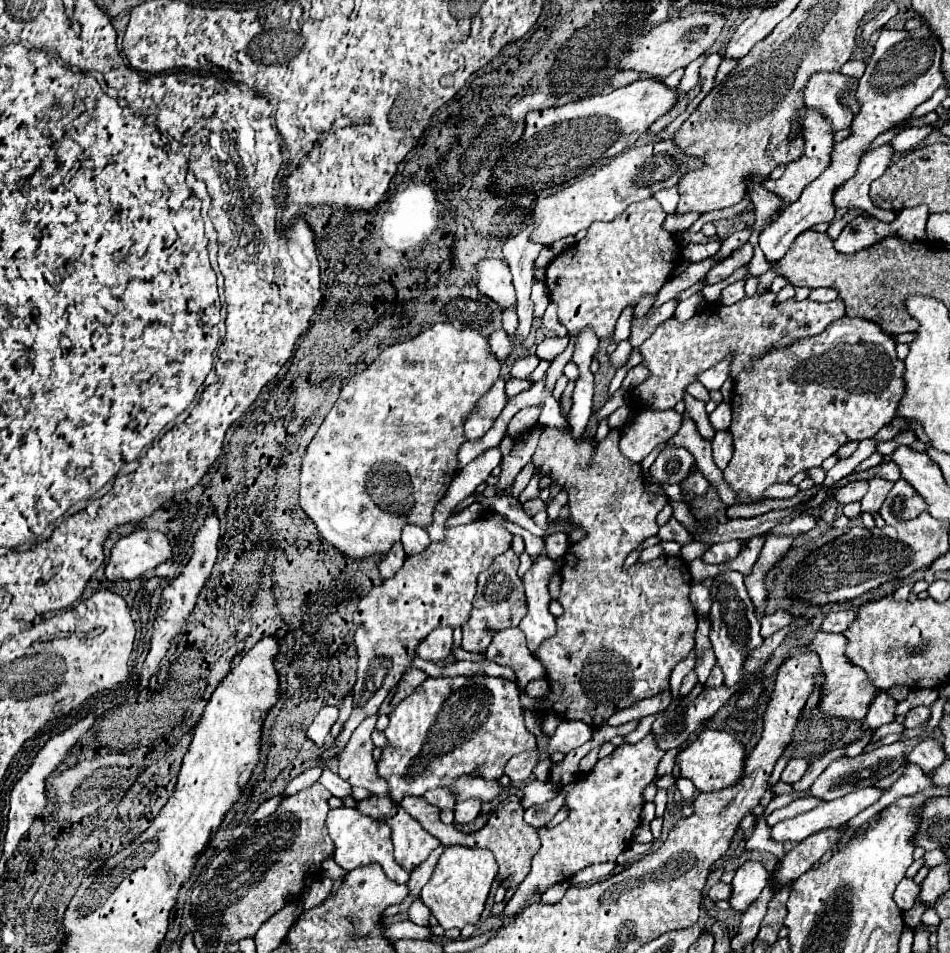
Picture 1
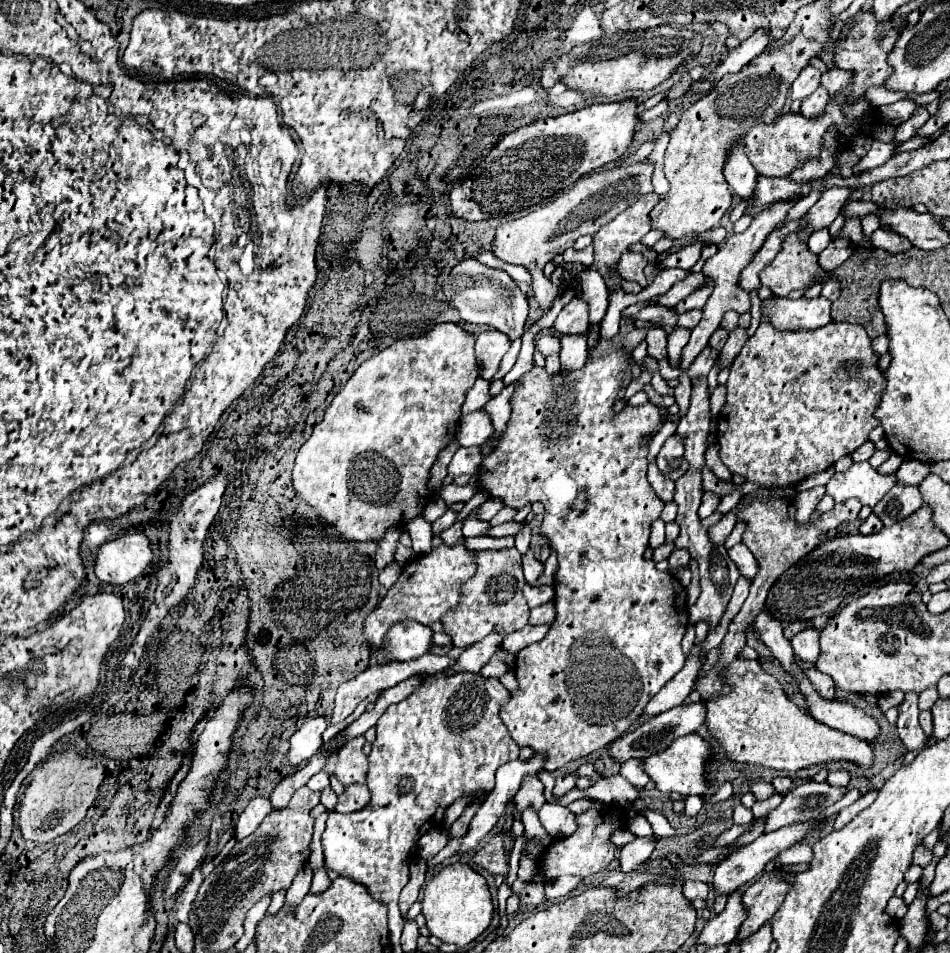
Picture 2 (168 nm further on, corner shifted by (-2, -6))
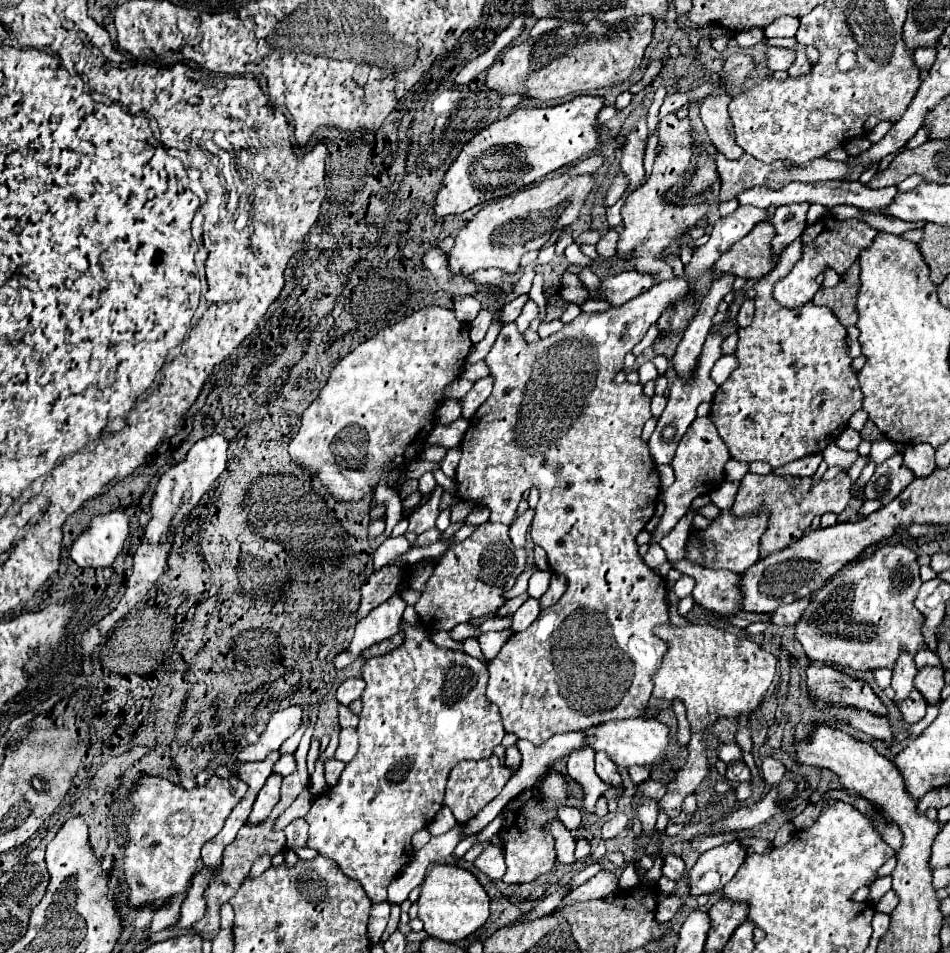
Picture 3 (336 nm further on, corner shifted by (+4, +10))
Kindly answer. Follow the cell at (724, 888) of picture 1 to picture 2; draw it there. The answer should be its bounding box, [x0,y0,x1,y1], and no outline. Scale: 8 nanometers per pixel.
[684,880,710,900]

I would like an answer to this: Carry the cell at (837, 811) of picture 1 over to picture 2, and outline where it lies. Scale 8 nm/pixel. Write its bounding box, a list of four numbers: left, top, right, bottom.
[712,818,828,894]

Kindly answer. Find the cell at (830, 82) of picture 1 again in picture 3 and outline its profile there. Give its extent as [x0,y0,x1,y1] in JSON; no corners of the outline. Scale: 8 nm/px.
[766,46,794,72]

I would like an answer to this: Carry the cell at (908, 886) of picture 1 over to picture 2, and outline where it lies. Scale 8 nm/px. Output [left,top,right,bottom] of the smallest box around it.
[886,896,908,920]

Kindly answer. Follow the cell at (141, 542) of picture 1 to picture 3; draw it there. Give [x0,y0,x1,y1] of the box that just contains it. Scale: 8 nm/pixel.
[70,512,128,568]

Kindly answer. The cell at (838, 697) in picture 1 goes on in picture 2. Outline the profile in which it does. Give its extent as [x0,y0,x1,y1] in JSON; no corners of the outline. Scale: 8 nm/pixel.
[792,628,820,662]

